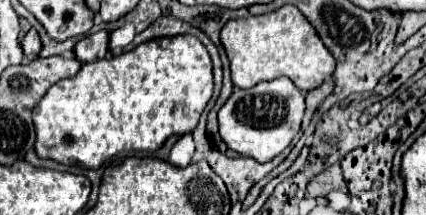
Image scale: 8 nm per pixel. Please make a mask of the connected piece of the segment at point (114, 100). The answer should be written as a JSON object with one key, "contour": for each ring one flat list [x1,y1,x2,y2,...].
{"contour":[[174,35,174,37,162,37,162,39,152,39,148,43,142,43,138,45,136,49,132,51,126,51,126,53,120,53,120,55,114,55,114,57,104,57,104,59,98,59,94,63,84,63,80,67,80,71,70,77,70,79,62,79,58,83,54,83,46,95,36,103,34,107,34,127,36,127,36,143,34,143,34,149,38,153,38,157,42,159,54,159,58,163,78,163,86,169,98,169,106,159,110,159,112,155,120,153,120,151,156,151,164,145,164,141,170,137,170,135,184,135,184,133,190,133,196,125,198,125,198,119,206,107,206,103,210,101,212,97,212,89,214,89,214,83,212,83,212,59,206,51,206,47,192,35]]}

